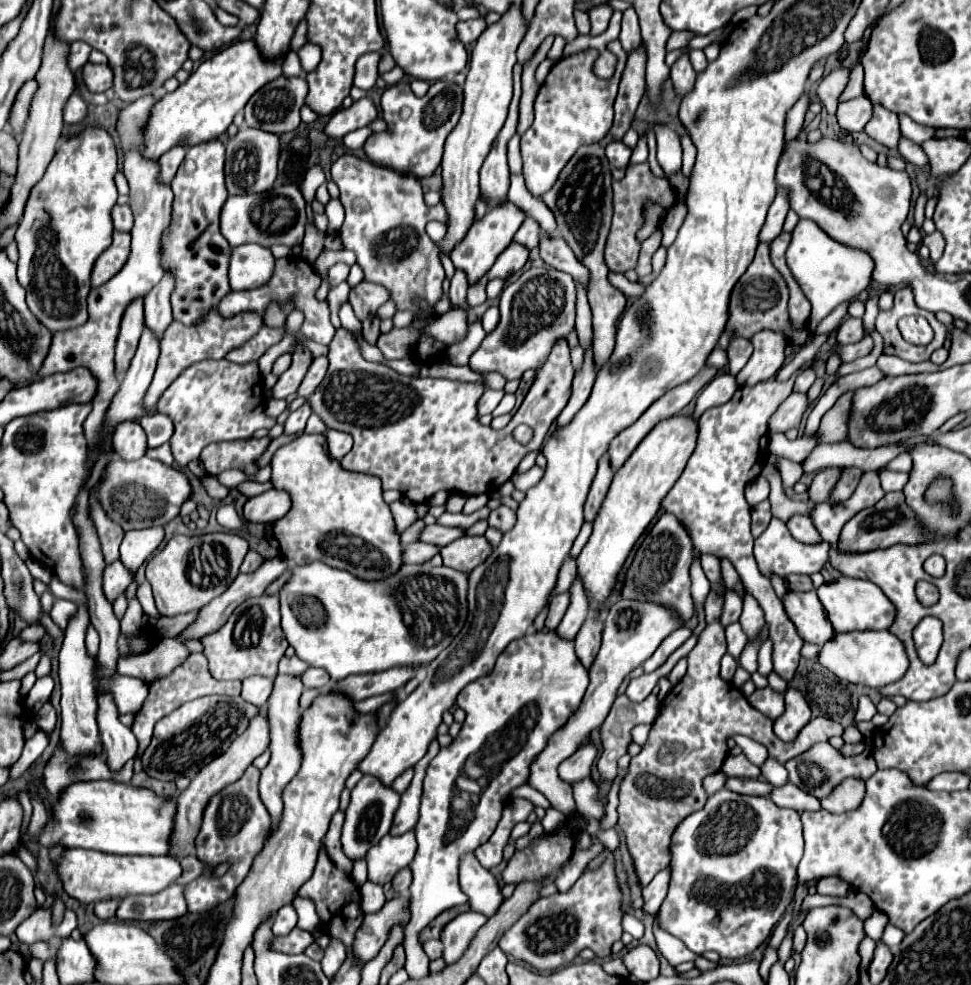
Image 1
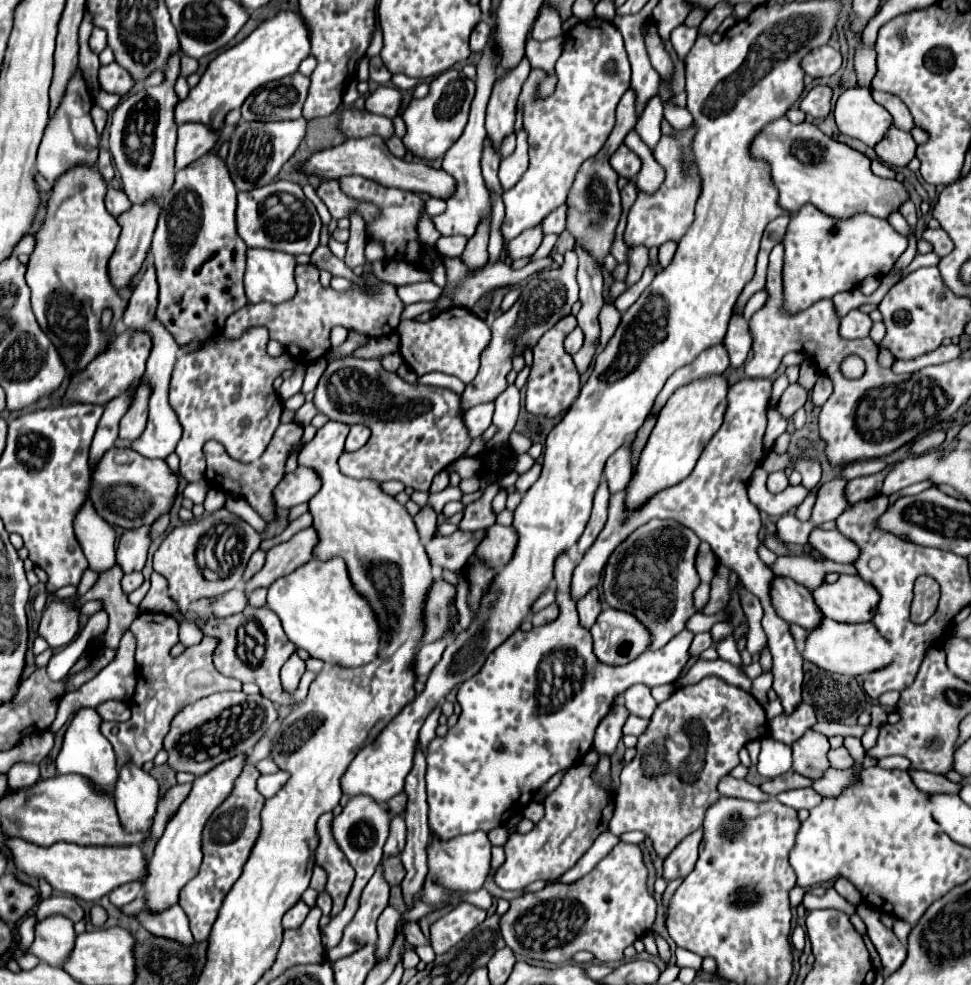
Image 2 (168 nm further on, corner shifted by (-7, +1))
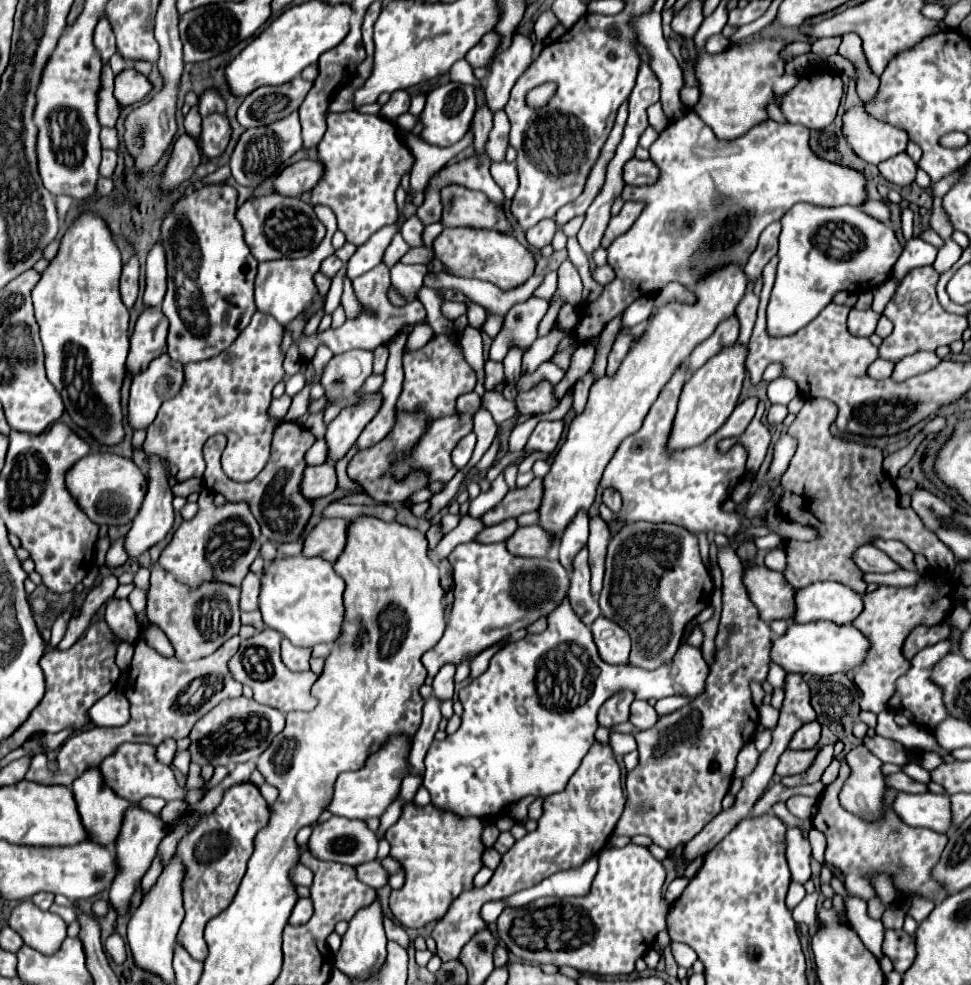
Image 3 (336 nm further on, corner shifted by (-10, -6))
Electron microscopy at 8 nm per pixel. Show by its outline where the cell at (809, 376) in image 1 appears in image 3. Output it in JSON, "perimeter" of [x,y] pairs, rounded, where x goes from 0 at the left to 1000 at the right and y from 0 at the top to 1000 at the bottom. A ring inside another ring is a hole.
{"perimeter":[[[796,410],[792,412],[790,416],[790,430],[796,430],[796,432],[802,432],[806,428],[806,424],[811,422],[811,412],[804,412],[804,410]]]}

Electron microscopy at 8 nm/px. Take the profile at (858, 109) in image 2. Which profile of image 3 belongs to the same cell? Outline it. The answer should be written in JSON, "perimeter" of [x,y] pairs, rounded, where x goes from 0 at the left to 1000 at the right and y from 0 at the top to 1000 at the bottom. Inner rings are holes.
{"perimeter":[[[889,108],[876,110],[868,118],[868,138],[885,160],[905,166],[934,150],[934,134],[895,118]]]}

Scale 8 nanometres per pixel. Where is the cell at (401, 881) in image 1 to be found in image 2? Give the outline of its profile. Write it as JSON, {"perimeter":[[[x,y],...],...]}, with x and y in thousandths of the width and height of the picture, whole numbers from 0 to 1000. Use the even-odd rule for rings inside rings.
{"perimeter":[[[395,870],[395,890],[402,898],[412,898],[416,892],[416,878],[412,874],[412,870]]]}

